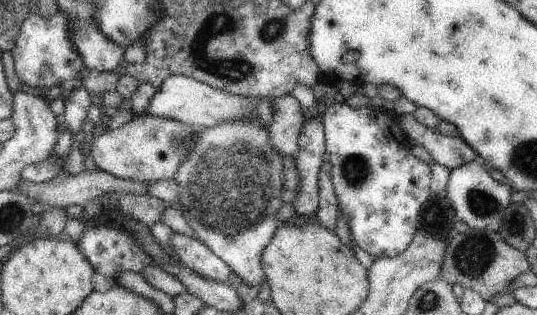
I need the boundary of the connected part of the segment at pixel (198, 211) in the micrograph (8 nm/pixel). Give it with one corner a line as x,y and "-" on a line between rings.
251,117
223,121
212,127
203,127
200,131
196,132
196,135
192,136
190,144
192,145
190,151
184,156
184,159
178,166
177,172
171,178
177,183
176,202
173,204
175,204
175,208
180,214
183,215
186,223
189,224
189,228
191,228
194,233
194,237
199,239
203,244
206,244
221,260
223,260
223,262
226,262
231,267
232,272
238,277
241,277
245,284
250,287
255,287
266,279
266,272
262,267
262,254
280,225
276,213
279,212
279,208
285,203
281,198
285,190
284,184
286,181
286,172
283,171
285,160
284,154
281,154
272,145
269,128
262,125
259,119
252,119

